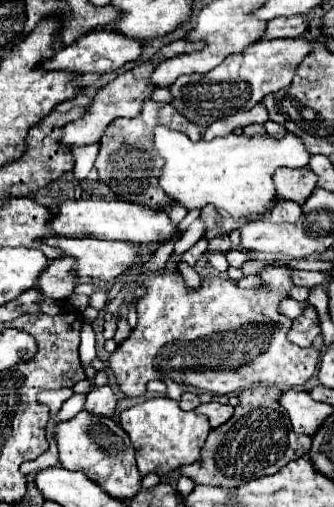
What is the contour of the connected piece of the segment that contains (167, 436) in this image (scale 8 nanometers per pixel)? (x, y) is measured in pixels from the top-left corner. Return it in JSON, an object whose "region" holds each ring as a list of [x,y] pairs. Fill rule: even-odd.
{"region":[[[168,397],[148,399],[122,411],[120,425],[130,435],[130,441],[136,449],[136,463],[140,473],[156,473],[158,477],[164,477],[182,465],[198,461],[202,443],[210,433],[210,423],[206,417],[196,415],[194,411],[182,411],[178,401]]]}

